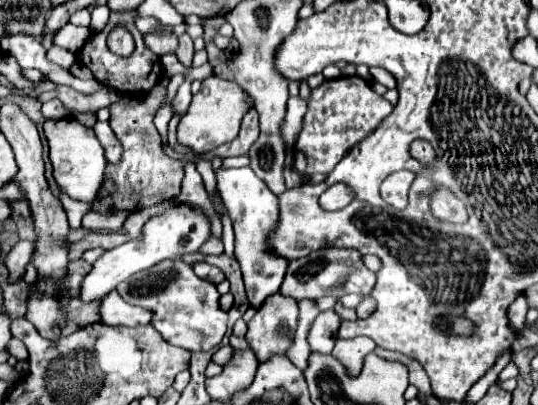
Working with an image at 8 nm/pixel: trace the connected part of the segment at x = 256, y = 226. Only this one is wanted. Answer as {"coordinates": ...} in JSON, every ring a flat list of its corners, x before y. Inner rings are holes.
{"coordinates":[[219,167,215,169,215,179,217,179,217,191,227,207,229,219,233,223,235,231,235,257,241,265,245,289,249,303,253,307,261,307,261,303,279,291,283,277,287,273,289,261,269,245,269,233,277,229,279,221,279,205,277,205,277,195,269,191,269,187,253,173,251,167,239,167,239,169,225,169]]}

